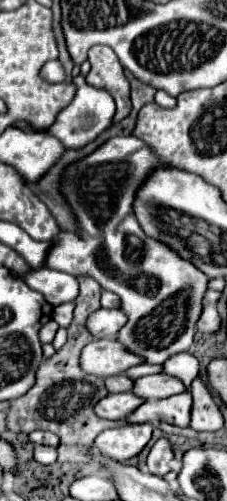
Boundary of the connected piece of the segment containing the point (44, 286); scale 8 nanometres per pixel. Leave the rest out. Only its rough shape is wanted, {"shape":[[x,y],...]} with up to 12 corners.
{"shape":[[32,270],[24,282],[40,292],[52,308],[74,302],[76,276]]}

